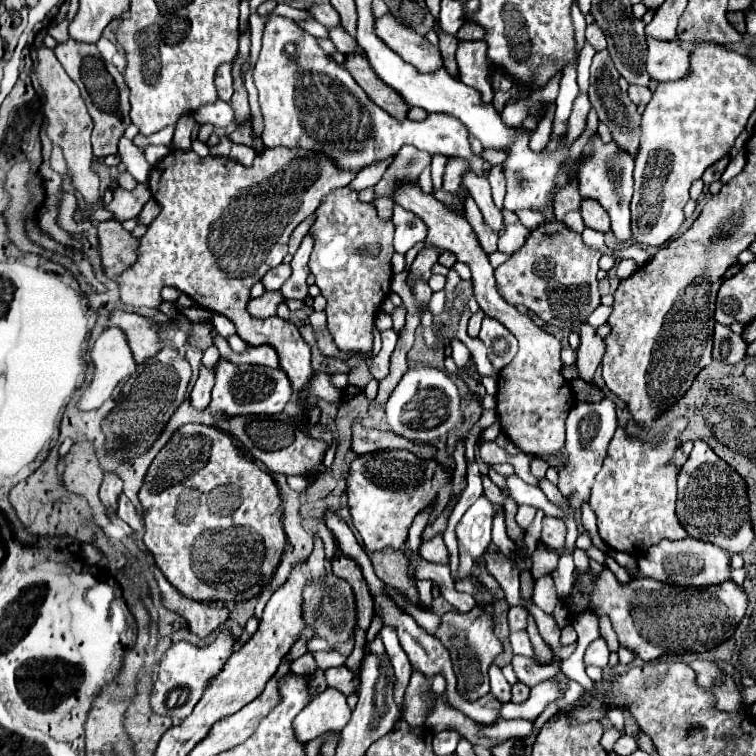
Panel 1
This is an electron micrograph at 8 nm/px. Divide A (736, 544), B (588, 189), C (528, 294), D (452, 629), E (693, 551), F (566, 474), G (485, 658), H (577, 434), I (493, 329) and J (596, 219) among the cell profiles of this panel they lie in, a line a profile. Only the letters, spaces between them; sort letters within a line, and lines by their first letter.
A
B
C
D G
E
F H
I
J

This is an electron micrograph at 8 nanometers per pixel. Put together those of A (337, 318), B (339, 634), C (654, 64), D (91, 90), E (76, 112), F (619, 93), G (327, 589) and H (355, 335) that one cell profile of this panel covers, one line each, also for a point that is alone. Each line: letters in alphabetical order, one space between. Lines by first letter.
A H
B G
C
D
E
F

